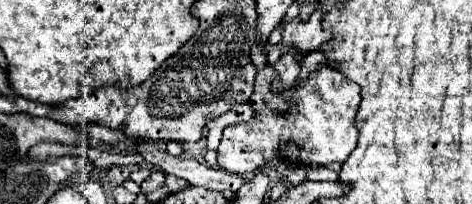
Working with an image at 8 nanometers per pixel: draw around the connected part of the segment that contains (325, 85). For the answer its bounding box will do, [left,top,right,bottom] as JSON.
[218,65,360,175]

